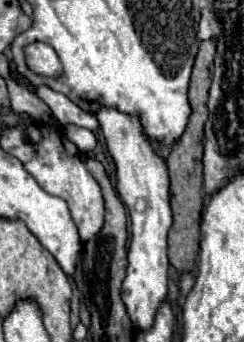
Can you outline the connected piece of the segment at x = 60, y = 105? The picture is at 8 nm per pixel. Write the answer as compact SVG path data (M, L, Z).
M40 86L40 88L36 88L36 96L50 106L52 114L58 118L58 122L60 122L62 126L74 124L74 126L80 126L80 128L88 128L88 130L92 130L92 132L98 130L98 120L96 120L96 116L94 116L94 114L88 114L88 112L84 112L84 110L80 110L80 108L78 108L72 100L68 100L64 94L54 92L54 90L50 90L48 86Z

